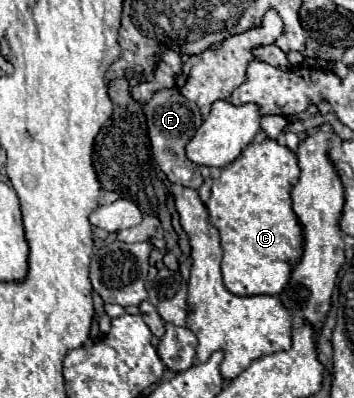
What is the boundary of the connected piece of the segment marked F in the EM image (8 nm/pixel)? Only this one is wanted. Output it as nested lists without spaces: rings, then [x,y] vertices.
[[[177,88],[171,90],[161,90],[153,96],[149,104],[145,104],[145,118],[147,118],[147,132],[151,140],[151,150],[153,158],[159,164],[159,168],[165,172],[165,176],[181,186],[189,188],[199,188],[203,184],[203,174],[199,172],[199,166],[193,164],[185,156],[185,146],[193,138],[195,130],[201,126],[203,118],[199,114],[197,104],[185,100]]]

